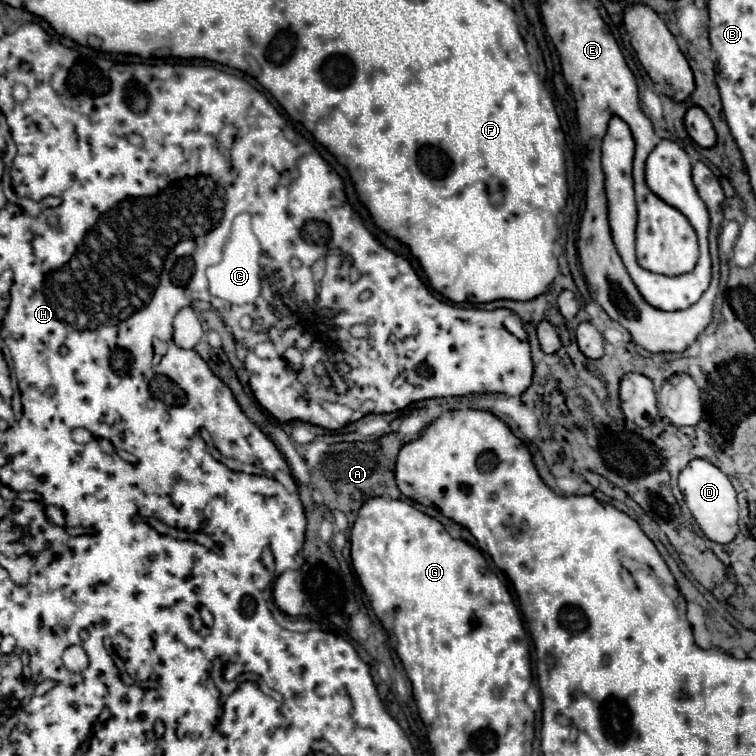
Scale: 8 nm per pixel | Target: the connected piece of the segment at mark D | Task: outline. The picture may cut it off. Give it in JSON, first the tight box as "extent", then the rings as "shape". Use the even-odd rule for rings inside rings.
{"extent":[678,460,738,544],"shape":[[[692,460],[678,476],[678,488],[700,530],[718,544],[728,544],[738,534],[738,502],[728,476],[708,460]]]}

